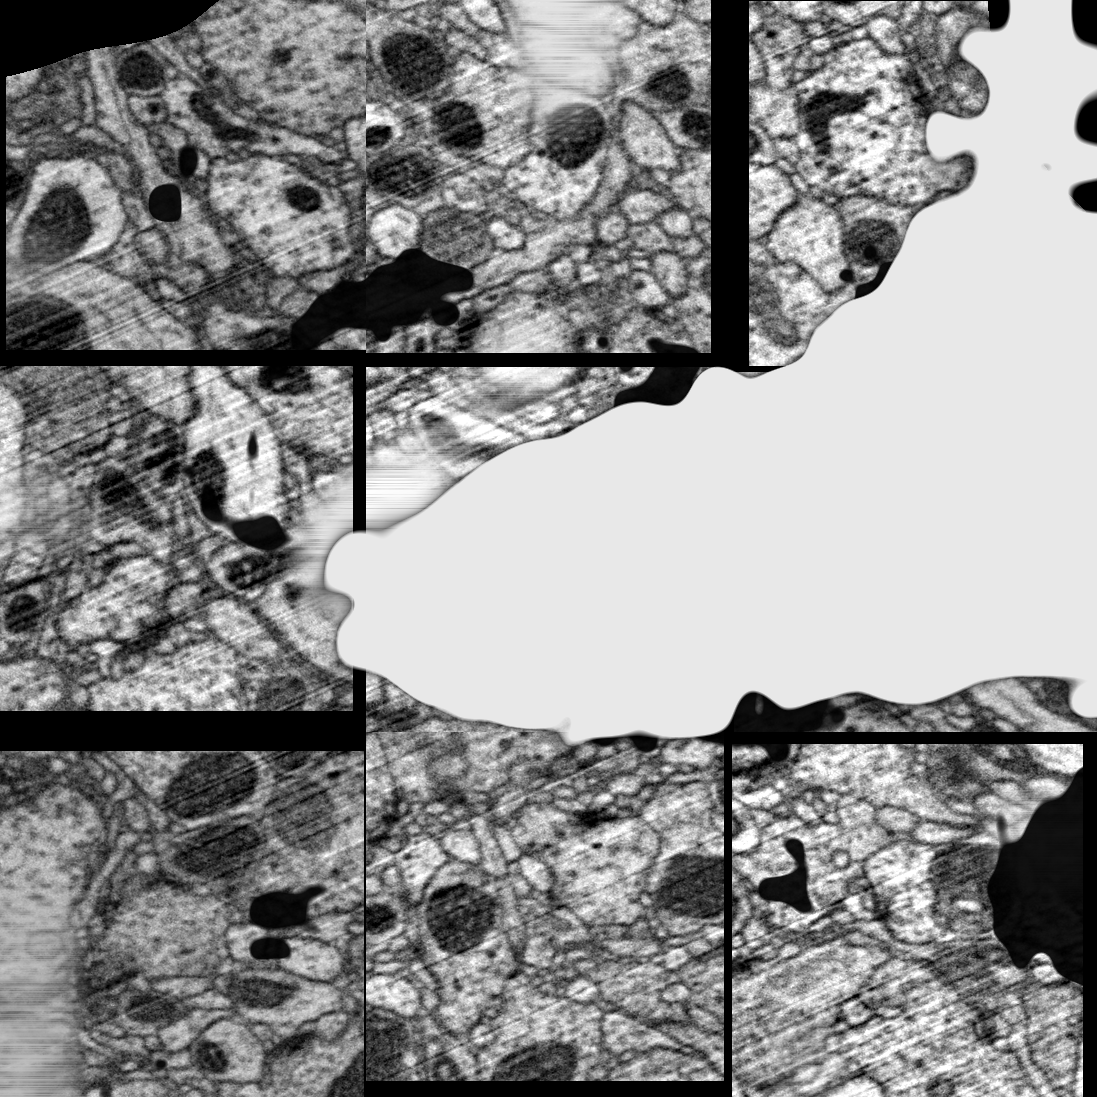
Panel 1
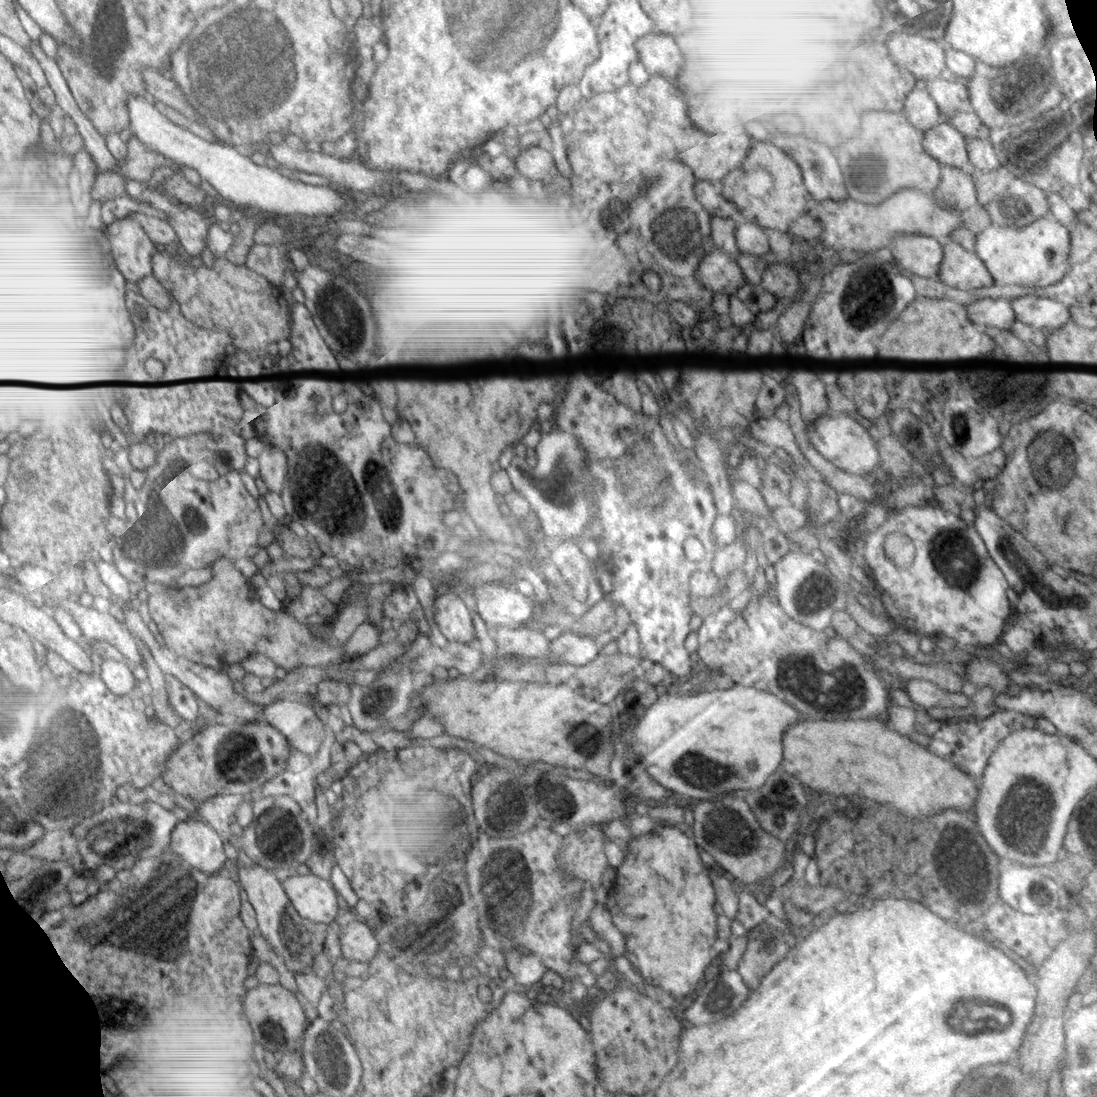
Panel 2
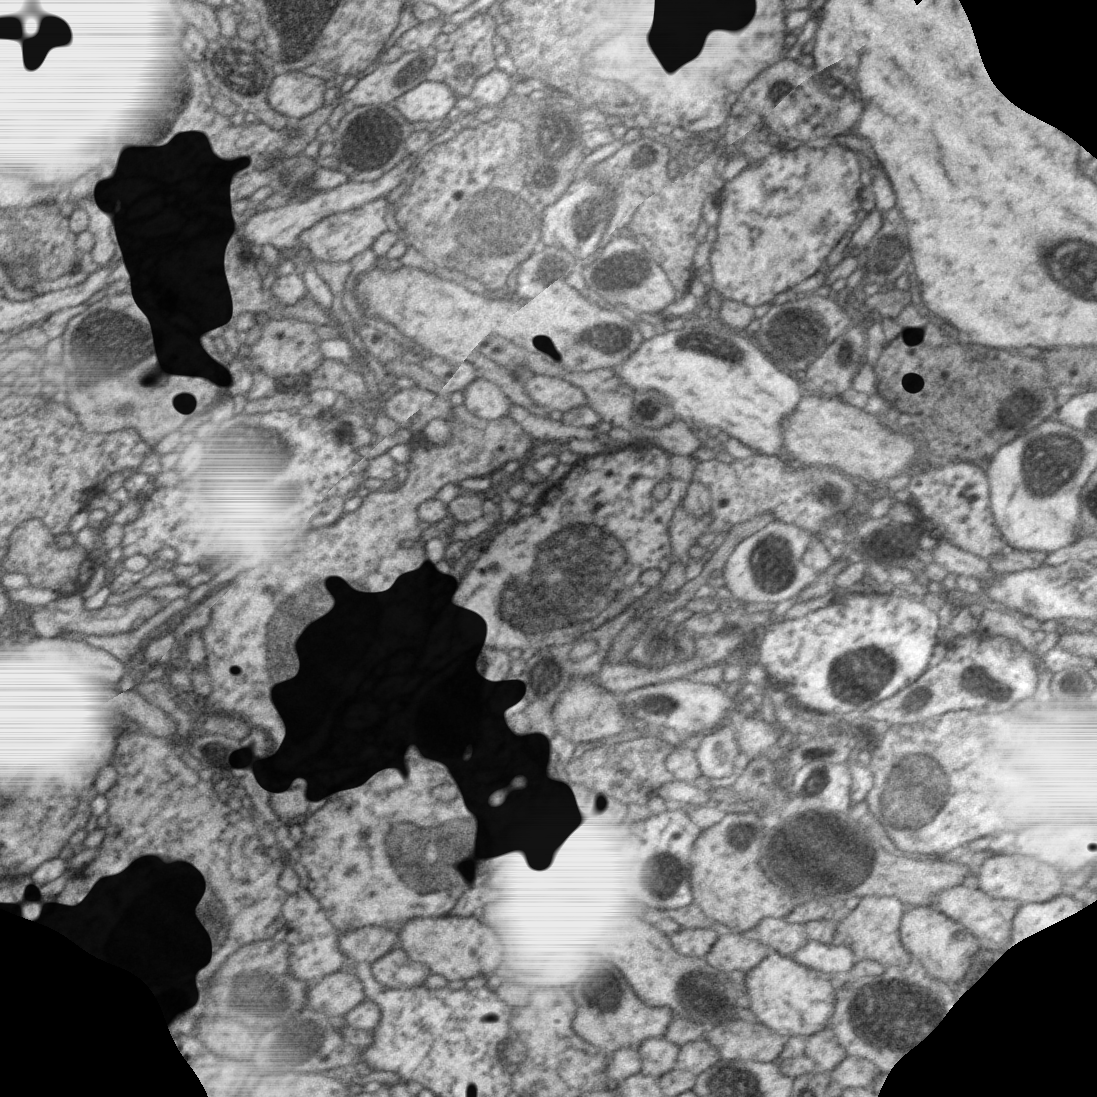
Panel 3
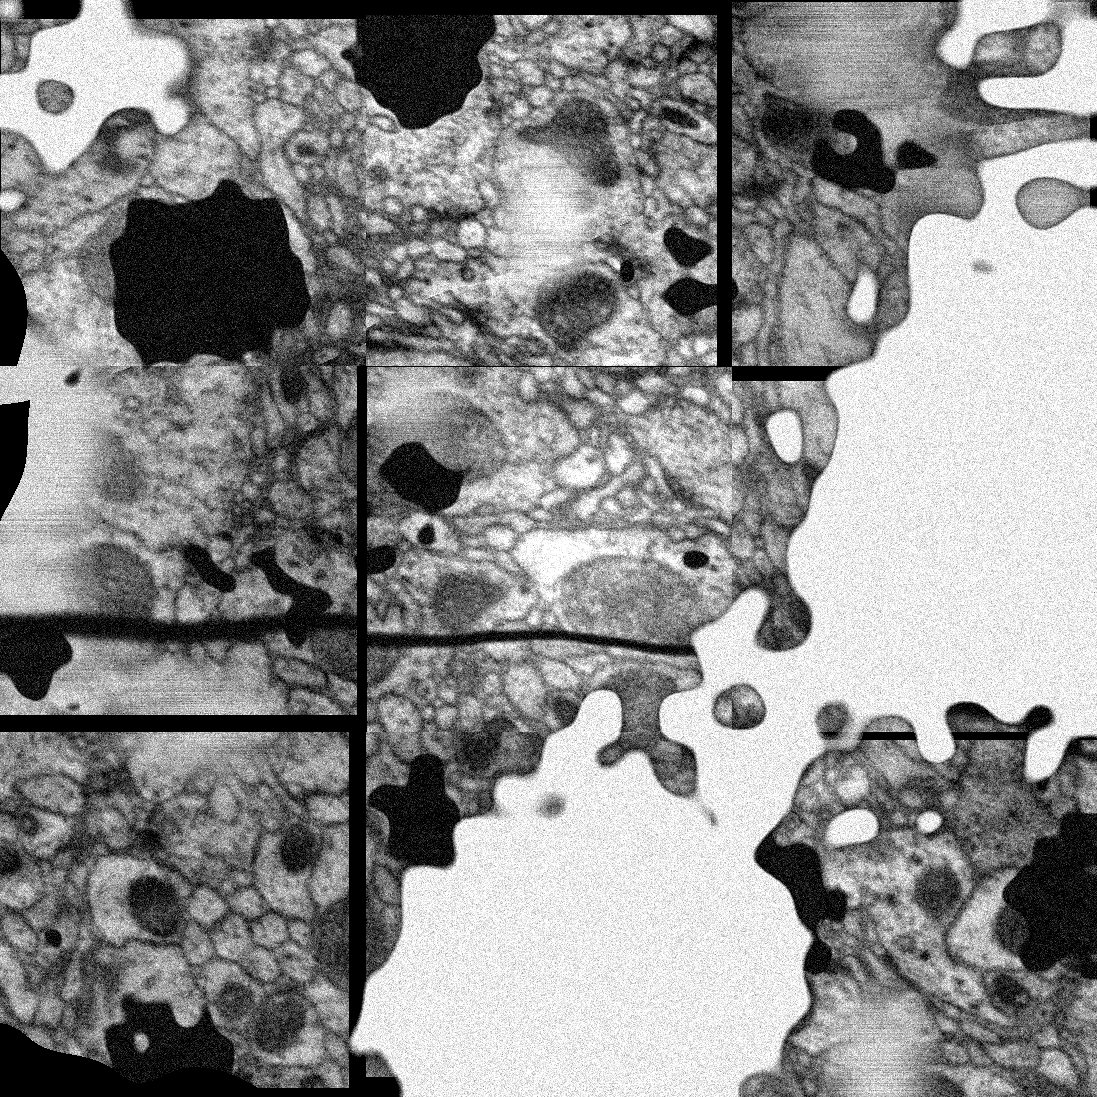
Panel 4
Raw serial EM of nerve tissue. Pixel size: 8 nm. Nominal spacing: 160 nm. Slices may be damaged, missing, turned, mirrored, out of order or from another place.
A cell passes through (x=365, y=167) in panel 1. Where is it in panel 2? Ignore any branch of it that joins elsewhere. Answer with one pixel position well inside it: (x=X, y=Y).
(x=964, y=472)

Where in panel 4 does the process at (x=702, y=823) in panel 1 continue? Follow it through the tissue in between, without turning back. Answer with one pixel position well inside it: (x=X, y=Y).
(x=597, y=215)

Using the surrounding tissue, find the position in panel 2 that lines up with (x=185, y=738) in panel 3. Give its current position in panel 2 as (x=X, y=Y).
(x=422, y=174)

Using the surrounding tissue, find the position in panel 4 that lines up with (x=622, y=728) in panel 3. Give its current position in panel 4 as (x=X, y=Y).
(x=547, y=717)

